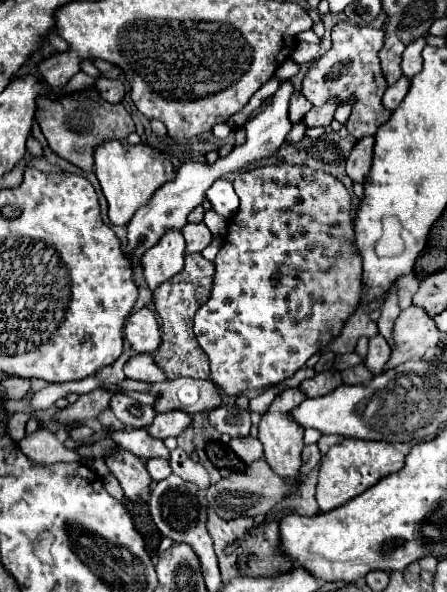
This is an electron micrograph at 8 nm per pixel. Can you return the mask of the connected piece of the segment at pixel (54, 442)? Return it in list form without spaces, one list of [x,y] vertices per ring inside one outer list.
[[[38,428],[30,436],[18,442],[20,450],[38,464],[54,464],[54,462],[80,462],[82,456],[64,448],[64,444],[56,438],[56,434],[48,428]]]

